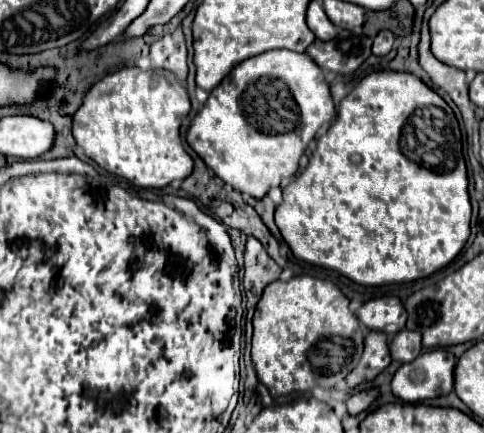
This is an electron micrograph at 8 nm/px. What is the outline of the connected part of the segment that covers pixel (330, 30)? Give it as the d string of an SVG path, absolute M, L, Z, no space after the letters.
M311 1L309 3L309 9L307 9L307 25L315 33L315 37L319 37L321 41L329 41L329 39L335 37L335 25L327 19L321 3L317 3L317 1Z

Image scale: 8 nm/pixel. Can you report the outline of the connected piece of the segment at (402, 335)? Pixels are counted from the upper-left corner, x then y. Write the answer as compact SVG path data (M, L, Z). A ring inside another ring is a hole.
M403 329L391 337L389 351L391 351L393 359L397 359L401 363L409 363L411 359L415 359L421 353L421 335L417 331Z

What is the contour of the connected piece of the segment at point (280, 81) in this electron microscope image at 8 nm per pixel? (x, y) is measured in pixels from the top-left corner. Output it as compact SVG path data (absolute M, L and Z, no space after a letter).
M287 49L265 51L235 65L231 73L211 91L207 103L187 129L187 143L223 183L231 185L239 193L263 199L271 187L279 187L281 181L291 179L297 173L299 159L303 157L309 141L325 121L333 119L333 115L335 105L329 85L323 71L309 55Z

